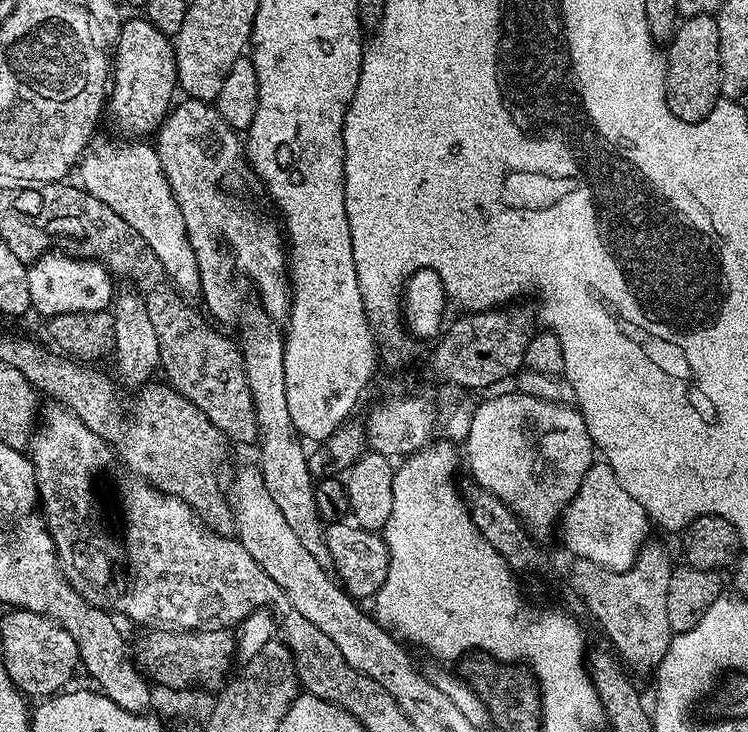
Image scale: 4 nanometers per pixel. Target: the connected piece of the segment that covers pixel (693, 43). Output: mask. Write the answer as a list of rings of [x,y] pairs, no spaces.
[[[715,15],[689,16],[681,19],[667,48],[664,74],[666,102],[679,120],[687,124],[698,124],[708,117],[716,101],[721,99],[718,58],[720,43]]]

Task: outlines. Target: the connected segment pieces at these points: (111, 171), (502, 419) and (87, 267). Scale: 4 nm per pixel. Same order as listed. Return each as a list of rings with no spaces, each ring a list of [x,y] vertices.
[[[144,142],[120,143],[124,144],[118,145],[117,148],[112,144],[100,144],[96,149],[93,147],[91,150],[85,151],[78,165],[78,173],[80,172],[79,187],[90,194],[94,194],[94,198],[98,198],[98,202],[106,202],[106,206],[110,206],[110,210],[114,210],[114,214],[118,214],[141,236],[146,242],[146,246],[150,246],[150,250],[154,250],[158,262],[162,262],[168,279],[175,284],[177,292],[185,297],[192,295],[195,297],[200,290],[198,262],[194,258],[194,250],[188,241],[186,226],[182,222],[182,214],[178,210],[178,202],[170,190],[164,169],[160,166],[156,149],[149,145],[147,148]]]
[[[515,390],[492,396],[476,409],[471,409],[468,434],[463,444],[468,451],[471,479],[497,496],[529,533],[537,537],[546,535],[555,524],[557,527],[565,506],[574,494],[578,494],[578,486],[582,486],[582,478],[586,478],[586,470],[590,470],[594,462],[594,445],[579,407],[542,402],[542,398],[530,398],[524,392]]]
[[[49,254],[41,256],[28,269],[30,302],[44,318],[79,312],[102,312],[111,309],[114,299],[114,277],[96,260],[78,260],[75,256]]]

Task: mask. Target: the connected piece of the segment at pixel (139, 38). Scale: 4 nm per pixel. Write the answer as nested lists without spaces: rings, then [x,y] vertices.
[[[145,18],[138,20],[125,19],[119,25],[116,36],[116,56],[110,60],[110,91],[106,96],[106,112],[112,115],[112,124],[124,138],[144,138],[144,135],[155,133],[173,107],[172,95],[177,95],[176,83],[176,50],[173,41],[161,31],[156,30]]]

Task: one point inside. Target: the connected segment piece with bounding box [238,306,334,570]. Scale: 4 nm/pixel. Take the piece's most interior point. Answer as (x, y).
(283, 463)

